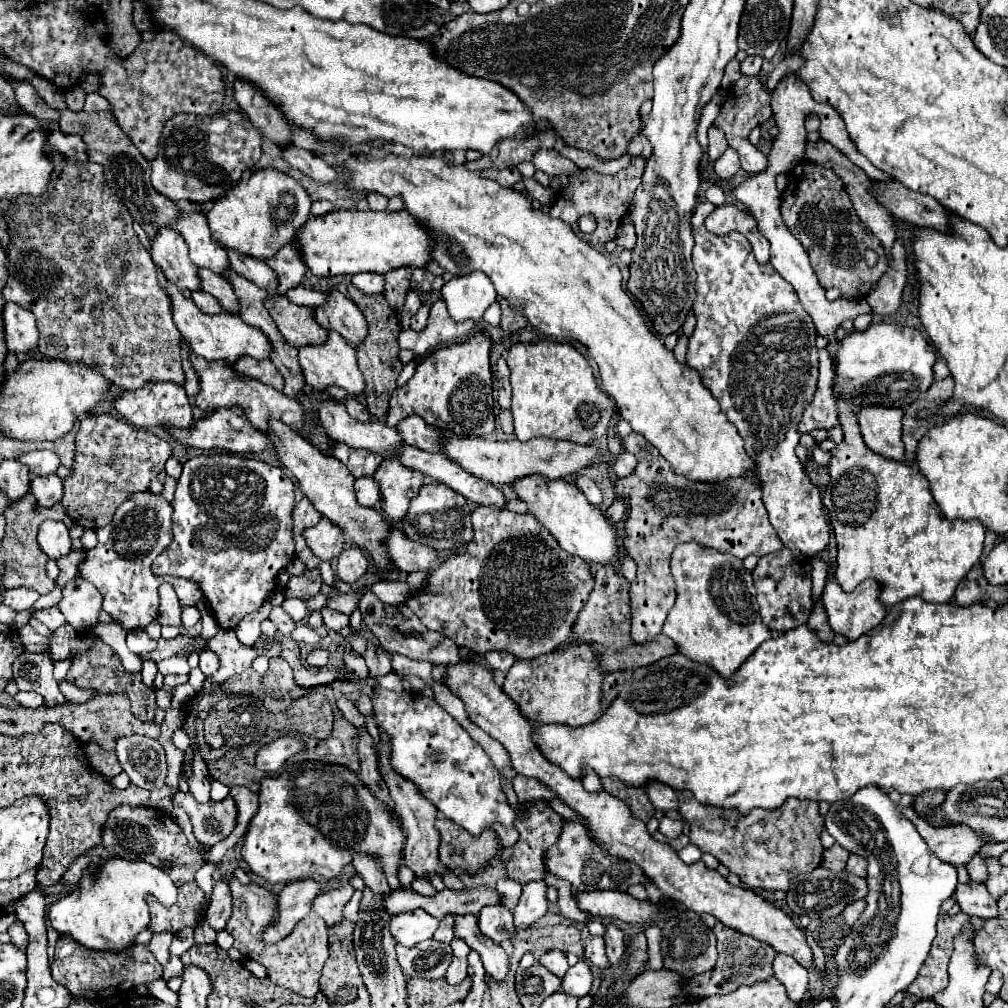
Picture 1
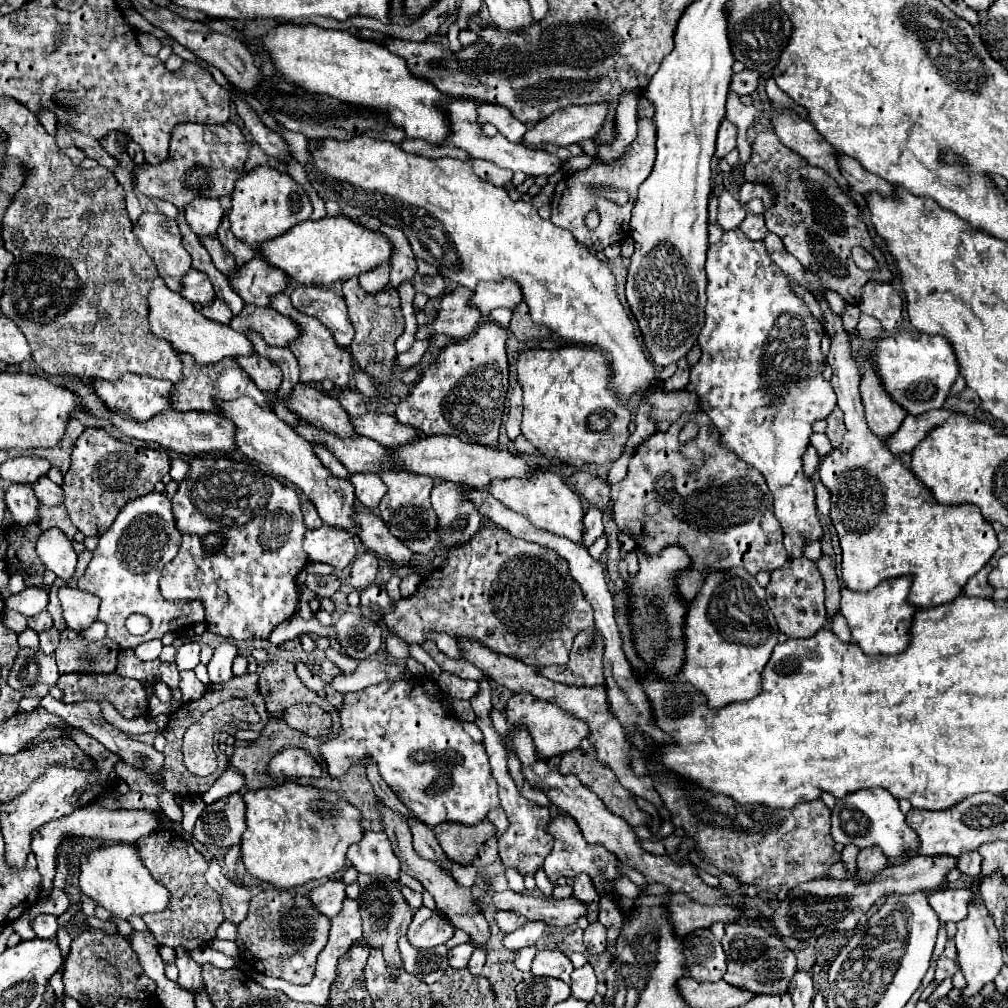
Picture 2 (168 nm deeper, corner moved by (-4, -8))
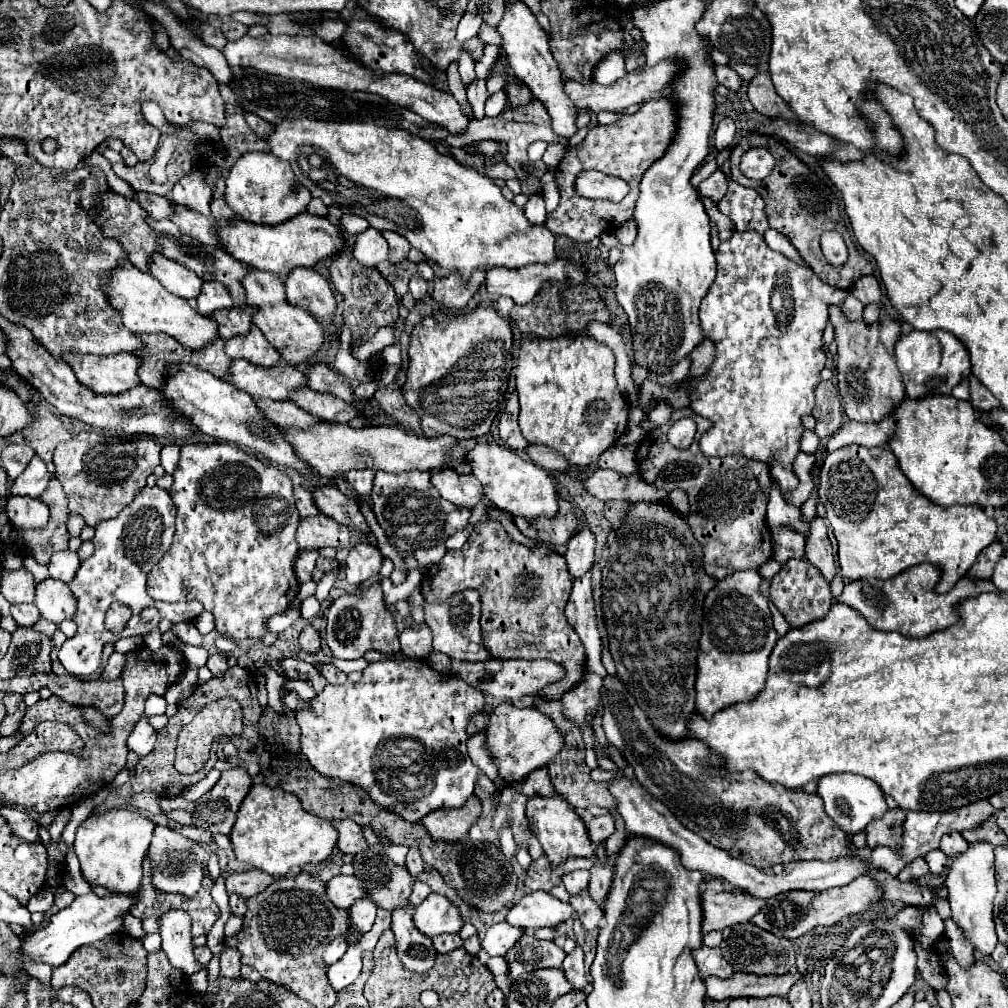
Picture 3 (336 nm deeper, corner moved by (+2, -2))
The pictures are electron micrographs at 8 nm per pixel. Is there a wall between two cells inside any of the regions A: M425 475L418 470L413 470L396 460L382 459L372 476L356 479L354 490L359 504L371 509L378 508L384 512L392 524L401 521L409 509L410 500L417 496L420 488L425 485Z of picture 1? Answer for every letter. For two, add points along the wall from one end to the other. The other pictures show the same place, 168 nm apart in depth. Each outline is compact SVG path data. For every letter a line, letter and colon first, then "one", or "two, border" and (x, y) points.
A: two, border (372, 476), (379, 490), (378, 506)

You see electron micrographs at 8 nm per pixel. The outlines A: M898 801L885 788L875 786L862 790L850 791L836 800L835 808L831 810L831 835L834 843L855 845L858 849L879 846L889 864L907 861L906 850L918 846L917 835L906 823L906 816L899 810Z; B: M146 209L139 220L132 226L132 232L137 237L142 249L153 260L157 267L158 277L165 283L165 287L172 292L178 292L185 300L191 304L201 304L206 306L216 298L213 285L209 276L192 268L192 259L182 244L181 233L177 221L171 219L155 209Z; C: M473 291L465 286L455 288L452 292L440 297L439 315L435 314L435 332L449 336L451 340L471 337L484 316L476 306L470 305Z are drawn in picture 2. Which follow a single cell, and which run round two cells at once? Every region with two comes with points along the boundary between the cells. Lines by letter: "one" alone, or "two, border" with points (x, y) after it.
A: one
B: two, border (191, 268), (182, 276), (180, 280), (181, 286), (178, 291)
C: one

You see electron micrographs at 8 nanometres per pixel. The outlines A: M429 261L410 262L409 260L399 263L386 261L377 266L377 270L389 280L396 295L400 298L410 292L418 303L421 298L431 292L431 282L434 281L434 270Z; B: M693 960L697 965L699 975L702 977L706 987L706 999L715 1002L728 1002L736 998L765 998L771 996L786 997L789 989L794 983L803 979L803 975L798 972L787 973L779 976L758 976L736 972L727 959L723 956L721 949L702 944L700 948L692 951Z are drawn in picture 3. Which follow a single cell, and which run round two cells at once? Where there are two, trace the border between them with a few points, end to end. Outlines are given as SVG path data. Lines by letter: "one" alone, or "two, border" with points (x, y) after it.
A: two, border (430, 282), (422, 277), (414, 276), (407, 284), (409, 291)
B: two, border (734, 973), (723, 978), (713, 975), (702, 977)

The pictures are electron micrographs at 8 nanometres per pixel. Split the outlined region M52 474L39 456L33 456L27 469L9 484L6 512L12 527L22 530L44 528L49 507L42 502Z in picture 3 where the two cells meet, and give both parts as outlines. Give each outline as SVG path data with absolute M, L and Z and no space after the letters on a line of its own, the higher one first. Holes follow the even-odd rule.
M37 455L33 456L23 474L9 484L9 494L42 499L51 478L52 474L47 470L43 460Z
M8 495L6 512L12 527L22 530L44 528L48 524L49 507L42 499Z

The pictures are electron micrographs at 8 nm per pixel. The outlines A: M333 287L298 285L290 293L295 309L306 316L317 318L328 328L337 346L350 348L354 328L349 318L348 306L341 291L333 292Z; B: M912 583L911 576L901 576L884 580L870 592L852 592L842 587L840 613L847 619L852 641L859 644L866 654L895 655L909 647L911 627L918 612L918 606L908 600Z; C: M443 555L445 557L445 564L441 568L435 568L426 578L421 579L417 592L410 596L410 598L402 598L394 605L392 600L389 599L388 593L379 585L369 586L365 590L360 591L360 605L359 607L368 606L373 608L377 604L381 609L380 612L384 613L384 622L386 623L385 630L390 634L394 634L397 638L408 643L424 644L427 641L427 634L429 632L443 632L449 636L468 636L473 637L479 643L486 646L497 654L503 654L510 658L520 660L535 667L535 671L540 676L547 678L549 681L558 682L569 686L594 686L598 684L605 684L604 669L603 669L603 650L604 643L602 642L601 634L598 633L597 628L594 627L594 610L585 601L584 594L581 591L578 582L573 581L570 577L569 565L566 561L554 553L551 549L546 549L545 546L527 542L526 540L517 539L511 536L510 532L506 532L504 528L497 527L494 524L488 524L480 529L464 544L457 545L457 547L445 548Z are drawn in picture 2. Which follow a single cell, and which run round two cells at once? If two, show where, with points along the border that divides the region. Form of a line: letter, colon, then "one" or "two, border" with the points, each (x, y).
A: one
B: one
C: two, border (593, 627), (584, 630), (573, 641), (566, 663), (535, 667)

